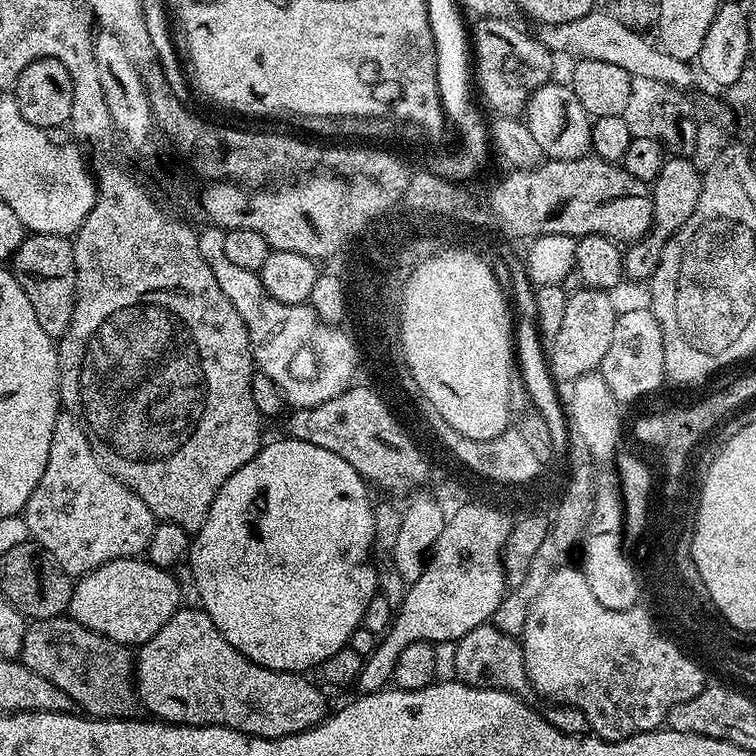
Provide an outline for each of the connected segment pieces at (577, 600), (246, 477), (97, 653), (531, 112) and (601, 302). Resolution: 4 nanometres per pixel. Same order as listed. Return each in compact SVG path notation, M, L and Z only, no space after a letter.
M576 566L557 568L556 573L546 582L546 586L542 586L542 594L538 594L538 598L534 598L534 602L530 606L530 614L524 623L522 643L526 674L531 691L533 693L536 691L538 695L545 696L548 702L552 704L569 704L578 710L582 710L582 714L586 714L589 729L603 740L625 740L634 734L655 732L665 727L668 711L672 707L678 702L690 702L690 698L694 698L699 693L700 672L693 667L693 664L685 660L684 656L676 652L675 648L672 648L670 644L661 640L660 636L656 636L656 633L652 632L652 624L649 624L648 616L644 612L639 612L636 607L626 610L610 610L610 606L602 606L602 602L598 602L598 598L594 598L594 590L590 590L590 582L586 582L583 572Z
M283 438L273 444L265 443L260 453L242 470L234 470L230 478L218 490L214 502L210 506L210 514L206 514L206 522L202 522L200 529L194 533L190 540L190 561L192 560L192 576L196 579L196 588L200 591L199 607L218 626L222 638L234 646L250 662L254 662L263 668L269 668L275 672L307 673L307 668L319 669L330 654L348 647L348 640L354 634L356 628L361 627L363 615L366 614L366 606L370 600L377 596L375 566L371 558L372 535L374 534L374 500L368 497L369 485L350 466L346 458L338 458L330 450L322 450L322 446L314 446L310 442Z
M67 615L31 621L24 629L19 659L68 694L75 707L89 717L119 720L131 717L136 704L138 708L133 653L125 645L90 631Z
M549 82L534 90L523 110L522 119L547 159L577 160L589 155L592 146L593 117L588 115L582 102L578 102L574 90L567 83L556 83Z
M586 287L578 288L578 291L573 291L569 295L561 329L558 330L558 334L551 337L546 352L549 369L557 381L571 382L579 376L595 373L602 358L606 358L618 315L618 310L614 308L609 296L611 295L605 289Z

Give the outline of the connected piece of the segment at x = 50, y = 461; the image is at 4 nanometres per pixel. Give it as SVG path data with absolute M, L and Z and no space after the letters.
M66 411L56 417L54 434L50 434L50 458L46 458L46 470L42 470L42 478L38 486L34 486L34 494L30 494L22 517L29 537L42 545L56 565L73 578L87 576L115 560L130 560L147 553L150 534L158 523L146 502L106 471L94 454L84 428Z

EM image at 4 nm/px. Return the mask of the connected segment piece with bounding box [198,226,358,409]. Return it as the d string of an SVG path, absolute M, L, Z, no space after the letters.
M201 227L198 232L200 249L206 258L206 266L210 266L214 278L218 278L218 290L230 298L242 322L246 322L255 367L274 382L293 409L313 408L322 402L330 402L330 398L338 398L338 394L353 383L357 345L352 345L343 327L323 324L308 304L283 304L278 298L270 298L257 273L242 270L242 266L234 266L234 262L226 258L224 234L222 228Z

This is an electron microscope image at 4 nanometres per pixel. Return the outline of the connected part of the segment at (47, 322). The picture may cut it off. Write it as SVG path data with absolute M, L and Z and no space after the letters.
M37 232L25 235L22 246L18 246L11 258L10 271L22 290L26 290L26 298L30 298L30 306L34 306L34 314L38 317L42 330L46 330L46 334L53 338L64 336L72 321L76 301L76 267L72 240L66 236Z

